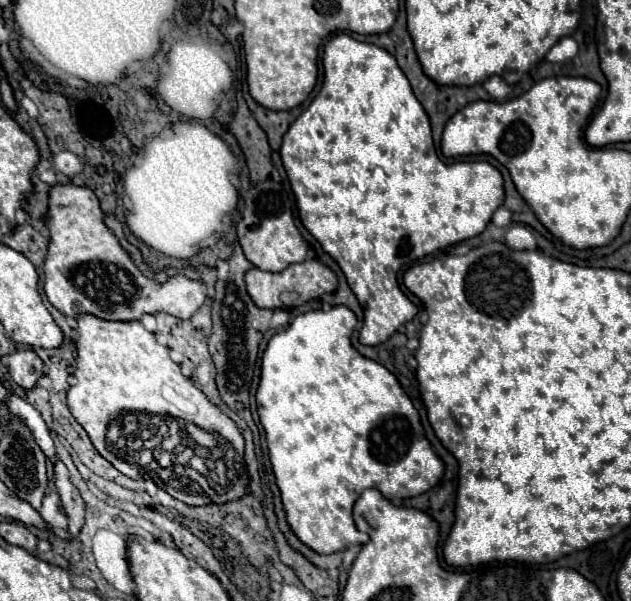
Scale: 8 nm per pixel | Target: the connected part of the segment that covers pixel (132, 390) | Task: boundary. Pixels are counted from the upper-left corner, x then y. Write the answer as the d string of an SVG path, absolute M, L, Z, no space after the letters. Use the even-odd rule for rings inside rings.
M81 315L77 323L77 331L81 335L77 339L75 359L77 385L69 387L67 403L73 417L89 433L95 449L117 471L135 479L135 453L143 449L145 441L145 423L139 423L139 413L171 415L173 419L183 419L197 426L189 425L189 435L197 445L209 451L209 457L215 461L215 469L199 473L195 469L171 469L171 465L165 469L159 463L151 463L145 469L151 473L151 479L177 501L193 507L229 503L247 495L249 475L245 473L245 441L239 427L215 403L211 403L189 377L181 373L179 363L169 357L169 349L161 347L155 341L155 335L139 321L103 321L95 315ZM207 431L219 435L209 435Z

